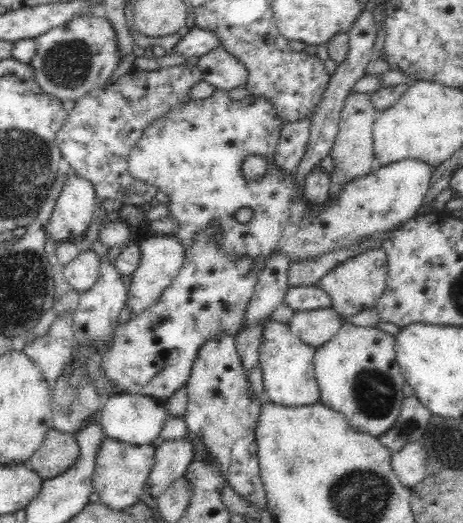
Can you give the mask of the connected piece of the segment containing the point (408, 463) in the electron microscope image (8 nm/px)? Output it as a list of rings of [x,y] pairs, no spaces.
[[[421,441],[408,443],[390,456],[393,471],[401,485],[412,488],[425,479],[428,455]]]

